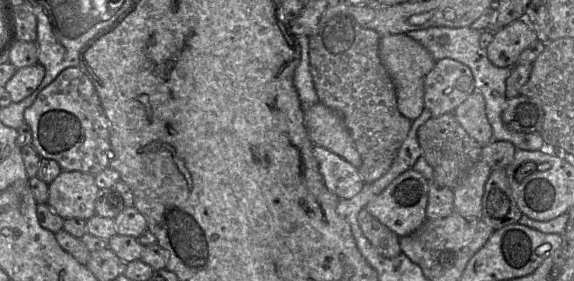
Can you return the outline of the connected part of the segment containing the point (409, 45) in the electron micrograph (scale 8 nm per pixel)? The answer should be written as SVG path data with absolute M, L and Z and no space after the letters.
M406 34L381 36L379 57L394 83L398 111L410 121L417 119L425 108L424 78L435 60L421 44Z

